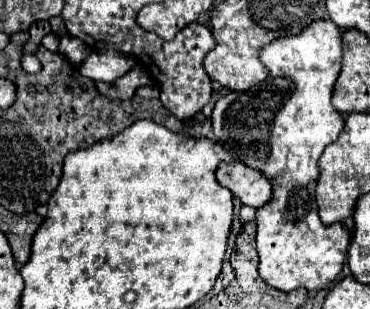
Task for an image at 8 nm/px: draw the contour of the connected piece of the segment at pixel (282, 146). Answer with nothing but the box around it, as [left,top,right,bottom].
[211,17,351,293]

